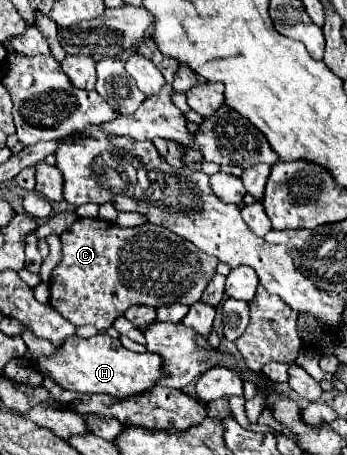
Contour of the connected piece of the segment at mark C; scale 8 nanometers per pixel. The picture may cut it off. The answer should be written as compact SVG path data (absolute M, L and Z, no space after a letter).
M80 218L62 236L62 260L56 264L50 276L50 306L70 320L74 326L92 324L100 332L108 330L116 318L120 318L130 306L168 306L186 304L192 306L200 300L208 282L216 274L218 258L194 248L188 240L182 240L174 232L156 224L142 224L134 228L120 228L114 222L100 218Z

